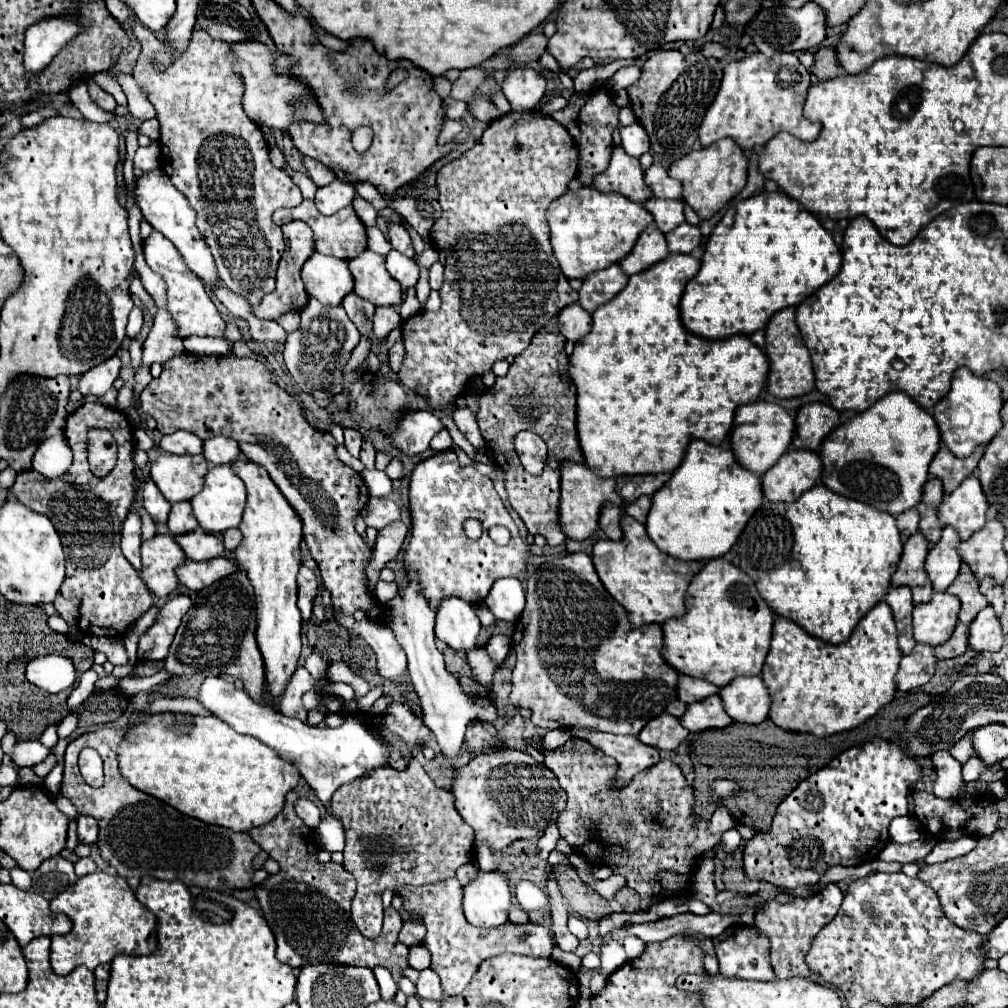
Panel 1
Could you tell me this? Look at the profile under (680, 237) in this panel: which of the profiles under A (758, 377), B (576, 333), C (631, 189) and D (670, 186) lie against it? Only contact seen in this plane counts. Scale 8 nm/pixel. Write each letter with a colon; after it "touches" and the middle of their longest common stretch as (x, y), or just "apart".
A: touches (680, 252)
B: apart
C: apart
D: apart

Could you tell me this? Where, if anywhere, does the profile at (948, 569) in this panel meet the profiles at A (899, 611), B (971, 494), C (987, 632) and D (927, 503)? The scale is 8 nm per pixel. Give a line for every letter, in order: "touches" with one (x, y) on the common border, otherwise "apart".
A: apart
B: touches (955, 529)
C: apart
D: touches (940, 537)

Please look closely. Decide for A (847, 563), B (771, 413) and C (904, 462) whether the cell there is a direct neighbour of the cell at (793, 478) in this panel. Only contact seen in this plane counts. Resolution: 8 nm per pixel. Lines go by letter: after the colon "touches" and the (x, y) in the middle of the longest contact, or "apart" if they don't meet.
A: touches (790, 501)
B: touches (776, 461)
C: touches (822, 465)

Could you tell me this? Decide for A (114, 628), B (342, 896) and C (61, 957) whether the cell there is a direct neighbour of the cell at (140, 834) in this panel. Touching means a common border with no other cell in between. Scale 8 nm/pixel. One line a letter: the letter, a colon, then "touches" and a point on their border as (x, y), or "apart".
A: apart
B: touches (255, 841)
C: touches (119, 874)

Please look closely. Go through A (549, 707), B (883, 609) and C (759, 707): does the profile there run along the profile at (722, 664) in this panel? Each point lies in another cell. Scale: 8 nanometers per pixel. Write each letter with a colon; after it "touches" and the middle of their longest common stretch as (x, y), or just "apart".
A: touches (663, 656)
B: touches (769, 644)
C: touches (737, 677)

